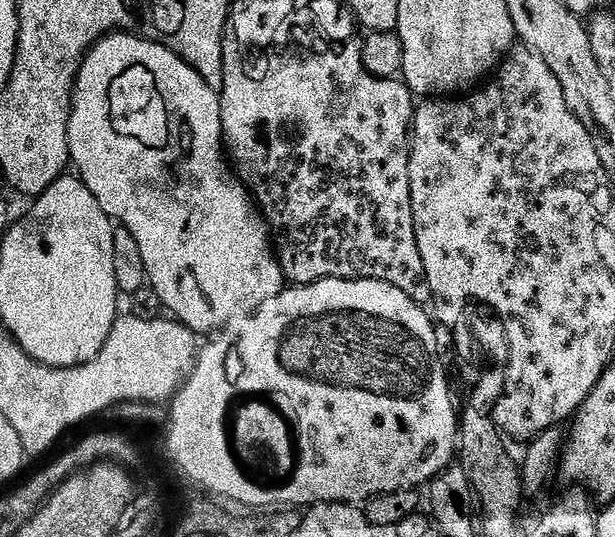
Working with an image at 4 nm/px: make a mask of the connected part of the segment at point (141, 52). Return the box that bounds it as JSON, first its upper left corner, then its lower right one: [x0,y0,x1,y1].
[69,31,286,335]

